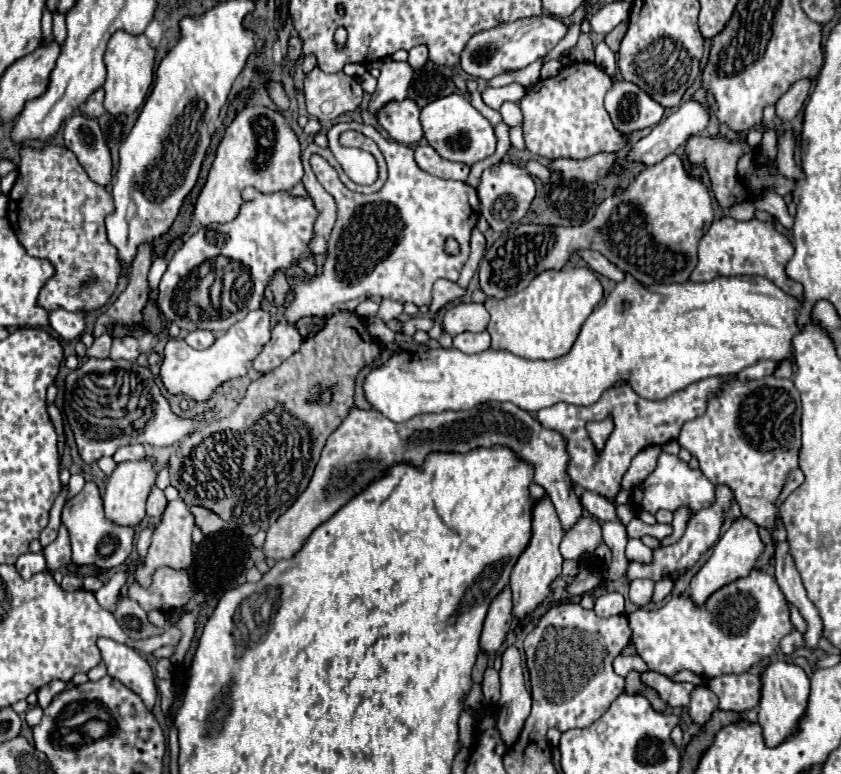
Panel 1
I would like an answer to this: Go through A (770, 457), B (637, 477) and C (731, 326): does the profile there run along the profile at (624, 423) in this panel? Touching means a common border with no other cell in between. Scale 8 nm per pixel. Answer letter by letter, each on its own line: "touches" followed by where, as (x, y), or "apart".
A: touches (703, 413)
B: touches (631, 461)
C: touches (672, 392)

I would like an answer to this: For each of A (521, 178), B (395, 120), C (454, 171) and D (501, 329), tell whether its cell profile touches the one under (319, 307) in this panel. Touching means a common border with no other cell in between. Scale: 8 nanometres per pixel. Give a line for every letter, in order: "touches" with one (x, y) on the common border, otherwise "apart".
A: touches (478, 201)
B: touches (400, 142)
C: touches (429, 172)
D: apart

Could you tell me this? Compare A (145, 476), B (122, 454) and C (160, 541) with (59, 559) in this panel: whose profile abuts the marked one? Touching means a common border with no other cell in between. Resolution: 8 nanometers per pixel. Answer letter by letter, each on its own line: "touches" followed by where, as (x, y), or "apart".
A: apart
B: apart
C: apart

